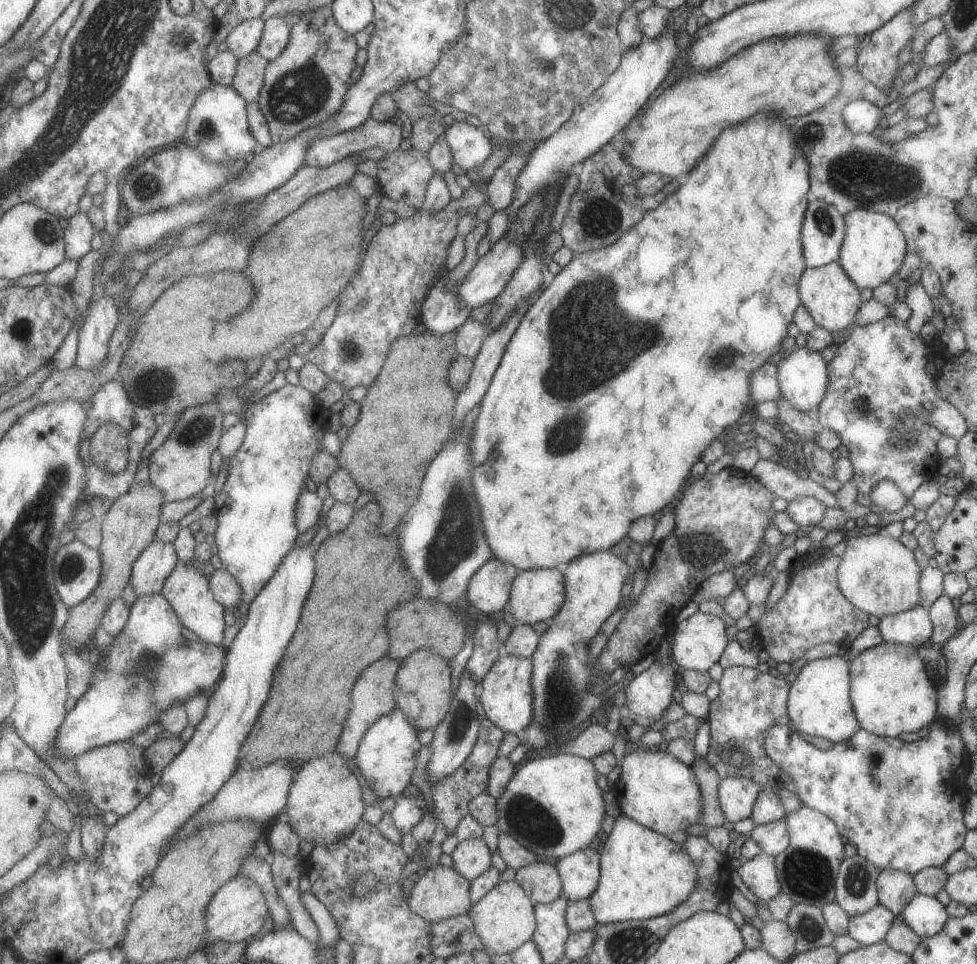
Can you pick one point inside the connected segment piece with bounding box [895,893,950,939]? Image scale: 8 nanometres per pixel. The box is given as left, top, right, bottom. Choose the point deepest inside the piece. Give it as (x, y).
(924, 915)

